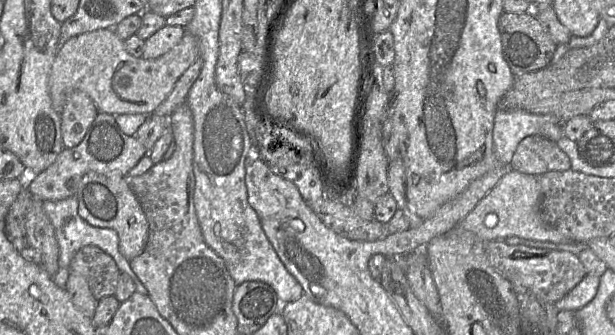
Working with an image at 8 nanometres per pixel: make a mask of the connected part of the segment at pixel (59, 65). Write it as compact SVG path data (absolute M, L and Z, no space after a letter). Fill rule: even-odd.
M112 28L86 32L70 38L56 54L49 78L49 93L53 109L60 115L68 98L74 91L86 93L100 112L118 114L153 114L173 90L177 80L199 57L199 44L195 36L185 33L181 41L167 53L153 59L134 57L125 48Z

